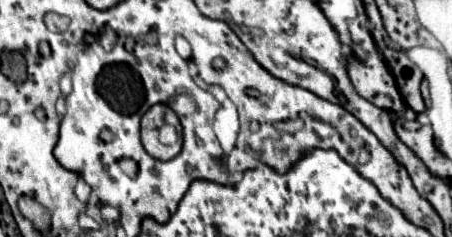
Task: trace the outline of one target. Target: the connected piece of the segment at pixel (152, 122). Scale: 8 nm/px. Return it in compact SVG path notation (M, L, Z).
M153 105L141 117L141 141L143 141L143 147L145 147L145 151L151 157L161 159L161 161L173 159L181 151L179 141L175 145L163 145L159 141L159 129L165 123L169 123L169 125L173 125L177 129L177 137L181 141L181 125L179 125L179 119L177 119L177 115L167 105Z

